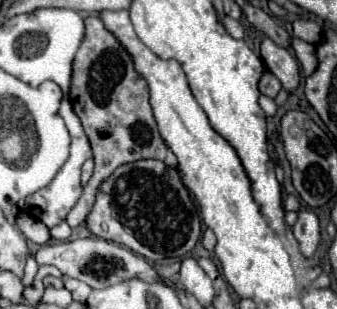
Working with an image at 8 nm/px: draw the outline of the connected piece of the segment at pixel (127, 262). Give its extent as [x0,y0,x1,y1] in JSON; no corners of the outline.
[34,238,158,288]

